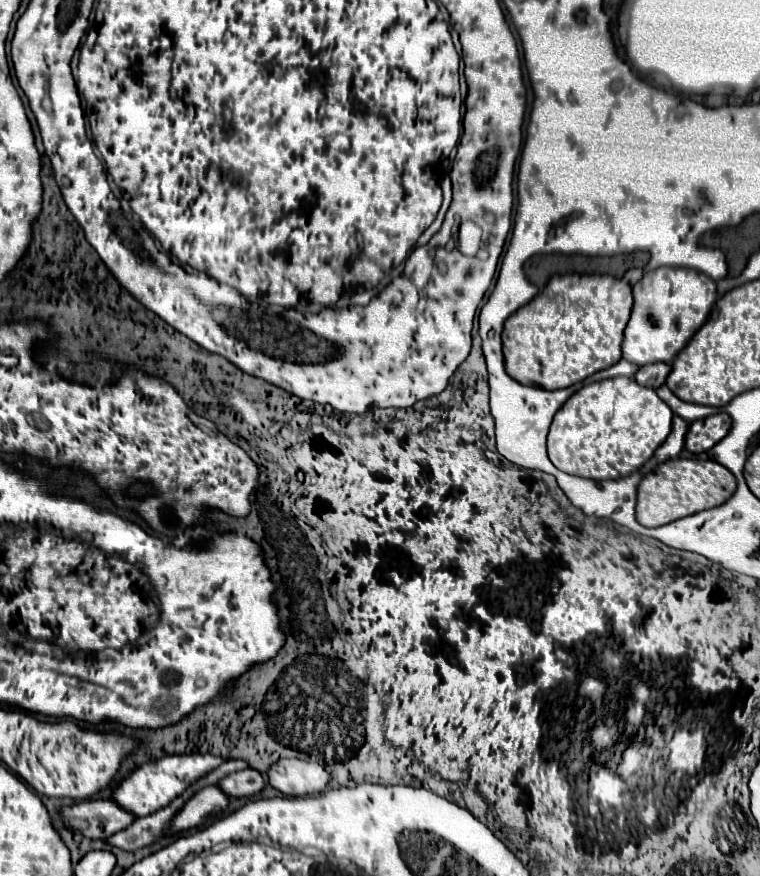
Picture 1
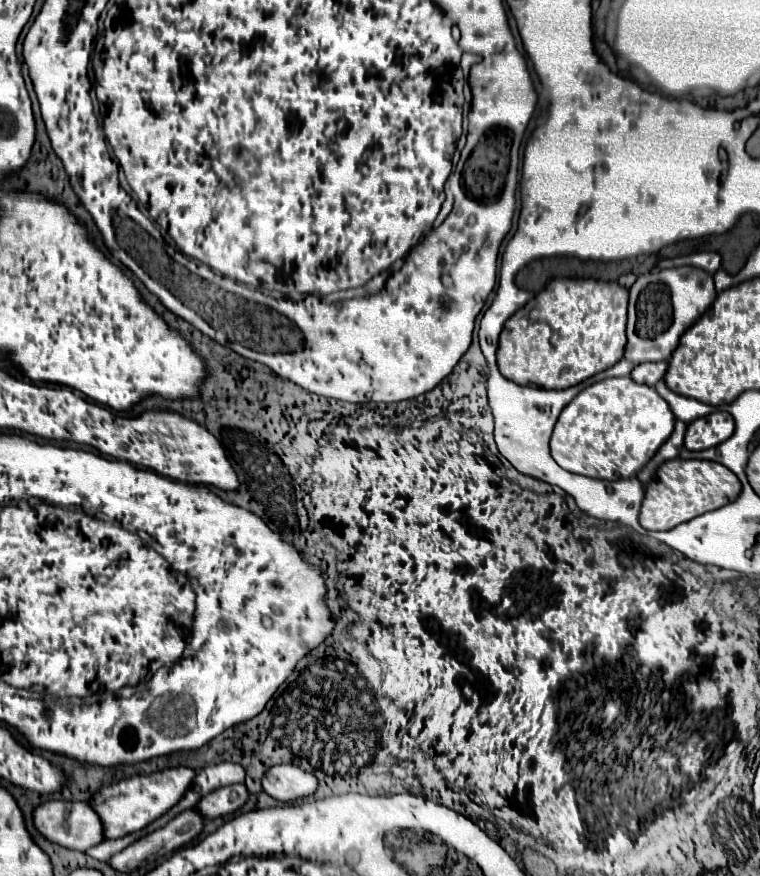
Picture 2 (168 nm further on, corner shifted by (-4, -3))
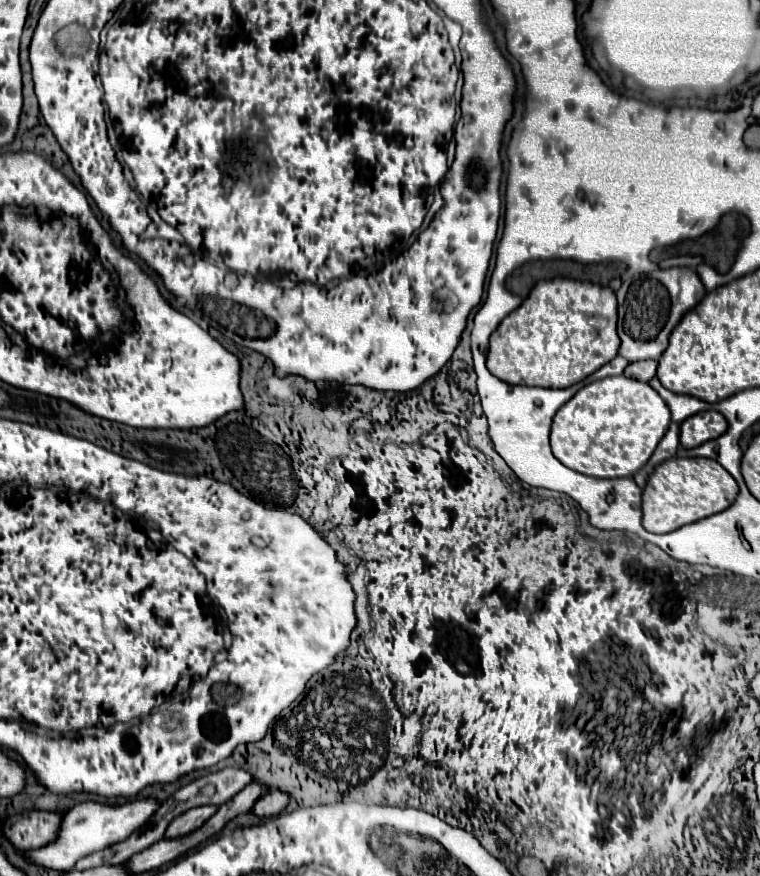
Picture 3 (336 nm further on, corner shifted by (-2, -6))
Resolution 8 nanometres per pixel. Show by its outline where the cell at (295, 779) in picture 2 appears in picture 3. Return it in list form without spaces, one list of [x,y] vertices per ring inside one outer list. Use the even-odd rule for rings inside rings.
[[[270,791],[262,799],[258,799],[258,803],[252,807],[252,813],[258,815],[258,817],[274,817],[274,815],[282,813],[286,805],[288,805],[288,795],[286,793]]]

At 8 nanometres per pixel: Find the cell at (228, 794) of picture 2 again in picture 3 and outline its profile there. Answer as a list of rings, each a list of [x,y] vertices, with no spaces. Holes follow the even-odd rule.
[[[204,805],[204,807],[196,807],[196,809],[190,809],[190,811],[182,813],[180,817],[176,817],[168,825],[164,837],[184,837],[184,833],[200,829],[216,813],[216,809],[218,807],[214,807],[214,805]]]

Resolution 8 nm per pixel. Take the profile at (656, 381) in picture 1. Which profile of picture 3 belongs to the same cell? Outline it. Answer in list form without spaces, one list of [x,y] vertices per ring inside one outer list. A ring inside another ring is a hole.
[[[652,359],[634,361],[634,363],[628,363],[628,367],[624,369],[624,375],[638,379],[638,381],[650,381],[656,375],[656,367],[658,367],[658,363]]]

